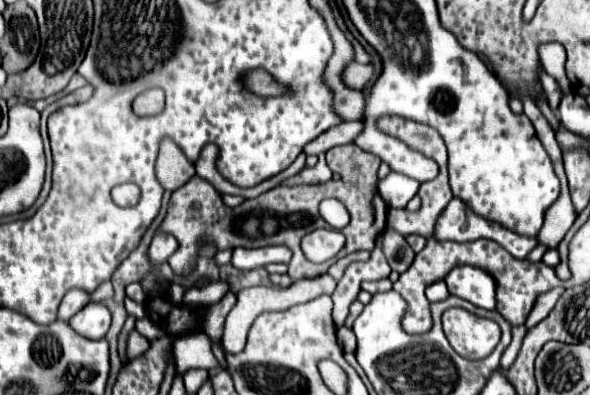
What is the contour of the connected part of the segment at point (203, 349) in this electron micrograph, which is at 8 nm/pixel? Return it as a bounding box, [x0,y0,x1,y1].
[175,333,217,375]

